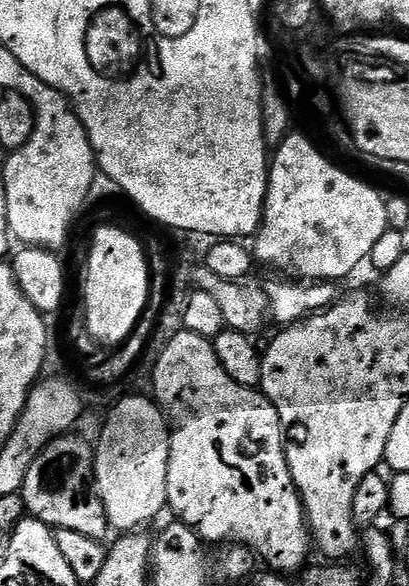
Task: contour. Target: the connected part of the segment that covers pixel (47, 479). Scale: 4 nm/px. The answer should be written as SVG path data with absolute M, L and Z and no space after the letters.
M75 435L59 436L37 454L33 466L29 466L25 474L21 493L23 506L34 519L50 524L52 529L77 530L77 534L103 540L109 525L105 506L95 488L95 453L90 443L87 445Z

